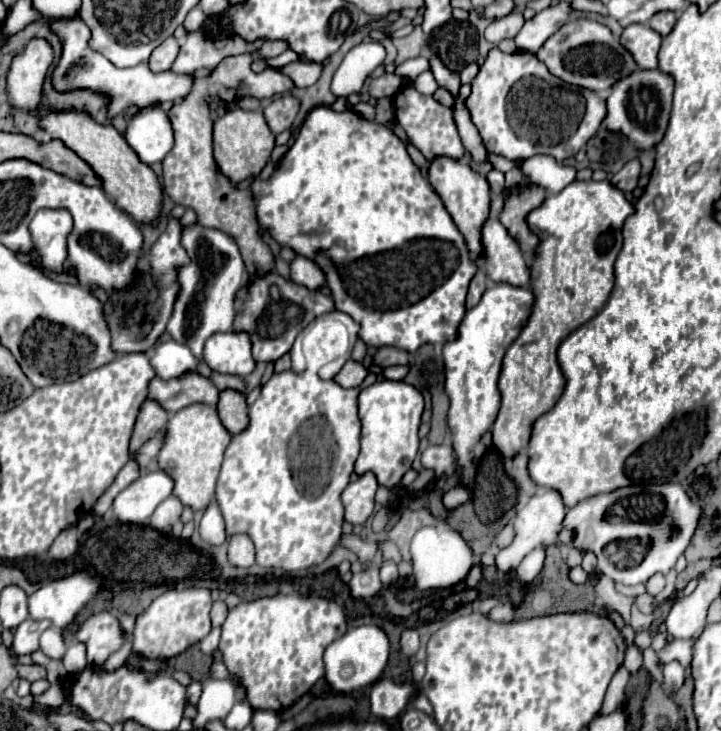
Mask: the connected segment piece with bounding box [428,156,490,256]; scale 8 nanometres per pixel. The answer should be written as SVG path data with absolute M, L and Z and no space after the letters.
M438 156L430 162L428 180L432 188L438 192L438 196L442 198L444 206L450 210L454 224L464 234L472 256L478 256L478 228L482 228L482 220L486 220L488 210L490 210L490 186L486 178L474 172L468 164L462 164L460 160Z

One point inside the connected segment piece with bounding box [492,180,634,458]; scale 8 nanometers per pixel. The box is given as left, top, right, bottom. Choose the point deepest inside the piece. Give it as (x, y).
(580, 229)

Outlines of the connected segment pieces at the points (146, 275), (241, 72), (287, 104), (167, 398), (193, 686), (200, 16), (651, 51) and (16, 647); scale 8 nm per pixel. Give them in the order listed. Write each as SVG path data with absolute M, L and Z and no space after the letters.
M170 218L162 236L148 248L148 252L140 254L136 262L138 276L134 282L122 290L110 290L108 298L102 306L106 324L112 334L112 352L114 354L130 354L130 352L150 352L158 338L166 332L166 324L174 312L174 302L180 292L178 284L178 268L190 262L190 256L180 244L182 226L178 220Z
M250 54L230 56L224 58L212 74L194 80L190 96L186 96L186 100L182 102L176 102L174 108L168 112L176 142L162 164L164 164L164 192L174 200L174 204L194 208L200 226L218 228L230 234L240 246L248 274L254 276L254 274L266 274L266 270L274 270L274 256L260 238L260 228L256 224L254 214L254 198L250 190L236 190L234 184L220 172L218 164L214 162L212 116L208 104L218 98L220 100L240 100L242 96L254 96L258 100L272 98L274 94L290 92L294 84L286 74L274 72L272 68L254 74L250 70L250 64L252 64Z
M282 96L270 102L270 106L266 106L262 112L266 116L266 122L270 126L270 130L274 134L280 134L284 130L288 130L298 114L300 102L296 96Z
M186 374L168 382L152 378L148 384L148 400L156 400L166 412L178 412L196 402L216 406L218 396L220 390L210 384L210 378L198 374Z
M190 682L190 684L188 684L188 690L186 690L186 700L188 700L188 704L196 706L198 700L200 700L200 694L202 694L202 682Z
M196 6L196 8L186 16L186 20L184 20L184 24L182 24L182 26L184 26L184 30L186 30L188 34L190 34L190 32L196 32L196 30L202 26L204 18L206 18L206 16L204 16L204 12Z
M630 24L624 28L620 36L620 44L632 52L642 70L658 68L658 48L662 44L662 36L654 32L648 24Z
M24 620L16 630L14 630L14 642L12 642L12 650L16 656L24 656L24 654L34 654L40 648L40 634L50 628L52 624L48 620L36 622L36 620Z

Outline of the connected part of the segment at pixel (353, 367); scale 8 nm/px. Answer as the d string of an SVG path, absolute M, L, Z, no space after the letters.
M348 360L344 364L344 368L336 374L336 382L342 386L342 388L360 388L360 384L364 382L364 378L368 376L368 368L364 368L360 362L354 362L354 360Z

